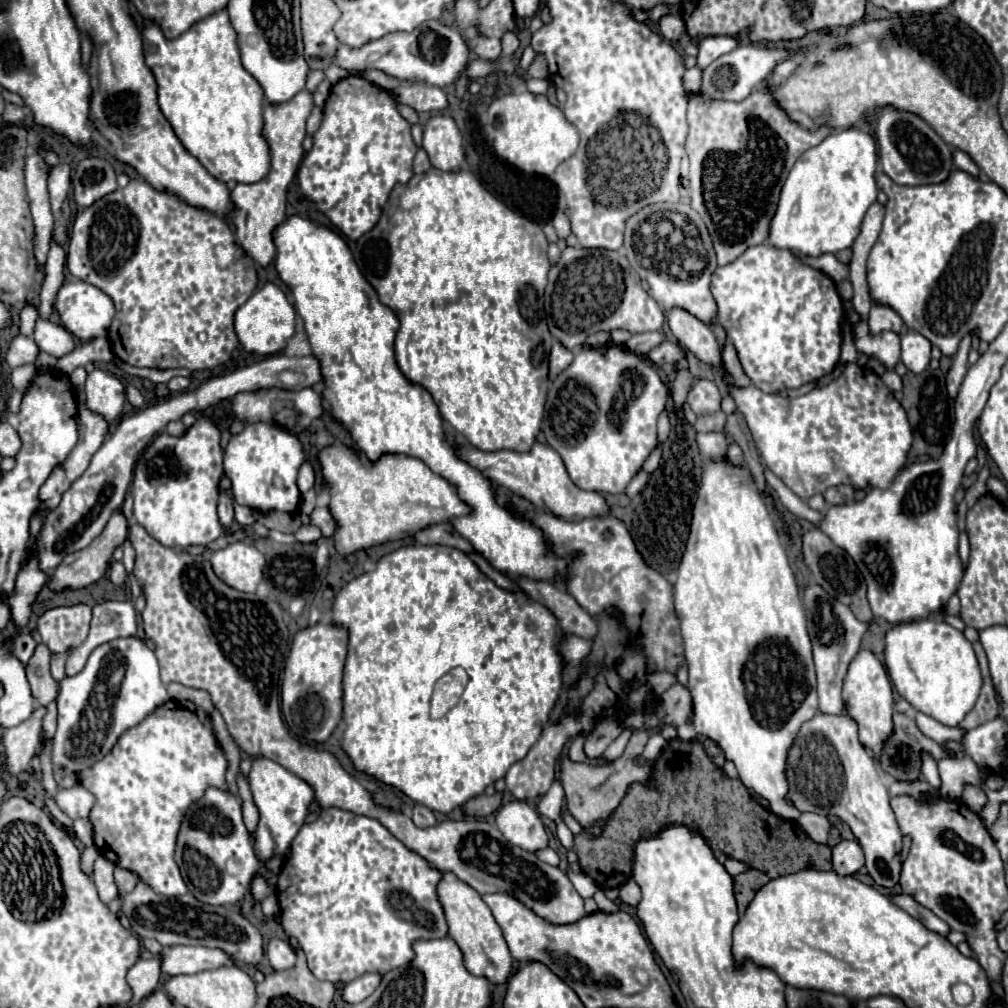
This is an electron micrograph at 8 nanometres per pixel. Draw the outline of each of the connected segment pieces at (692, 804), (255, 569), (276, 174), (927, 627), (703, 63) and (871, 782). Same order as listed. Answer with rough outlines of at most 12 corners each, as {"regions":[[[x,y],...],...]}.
{"regions":[[[668,740],[600,838],[574,838],[602,890],[632,874],[636,840],[668,824],[778,878],[832,854],[718,770]],[[252,542],[210,556],[216,576],[240,592],[256,592],[264,556]],[[306,88],[264,104],[272,168],[236,184],[232,224],[258,266],[276,254],[286,188],[304,158]],[[948,622],[886,634],[888,676],[918,712],[958,726],[980,686]],[[710,36],[698,44],[698,66],[706,68],[728,54],[738,40],[734,36]],[[816,714],[788,754],[788,798],[842,818],[878,886],[902,832],[846,714]]]}

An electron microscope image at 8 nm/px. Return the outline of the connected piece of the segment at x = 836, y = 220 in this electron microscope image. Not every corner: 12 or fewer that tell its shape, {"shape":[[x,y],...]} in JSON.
{"shape":[[838,130],[782,186],[768,244],[850,248],[876,202],[876,140]]}

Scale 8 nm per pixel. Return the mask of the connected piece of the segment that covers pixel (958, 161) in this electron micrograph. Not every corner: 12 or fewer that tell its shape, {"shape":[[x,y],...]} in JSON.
{"shape":[[954,150],[954,166],[978,176],[976,162],[966,152]]}

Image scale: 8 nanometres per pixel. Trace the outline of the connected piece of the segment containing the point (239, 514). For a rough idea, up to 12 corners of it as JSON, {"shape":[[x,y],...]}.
{"shape":[[234,502],[236,522],[252,526],[256,516],[248,506]]}

